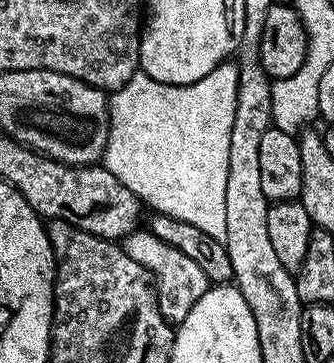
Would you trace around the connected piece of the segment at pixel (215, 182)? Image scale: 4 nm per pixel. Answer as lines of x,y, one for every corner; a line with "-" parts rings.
221,62
208,76
187,86
160,84
144,73
134,74
128,84
109,95
110,135
100,159
101,165
151,211
171,214
221,242
225,242
228,232
224,220
224,188
228,188
228,136
232,136
238,95
238,66
232,63

